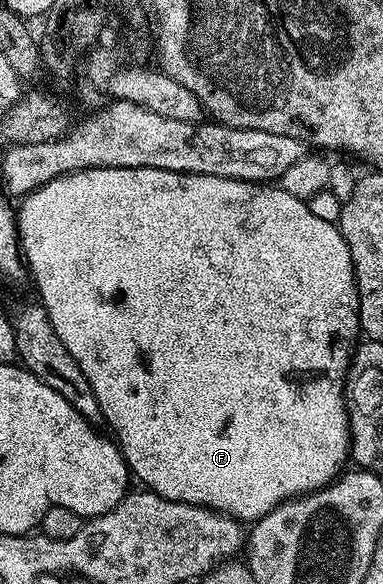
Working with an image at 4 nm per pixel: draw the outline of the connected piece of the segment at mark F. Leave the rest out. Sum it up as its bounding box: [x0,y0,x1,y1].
[16,166,360,524]

